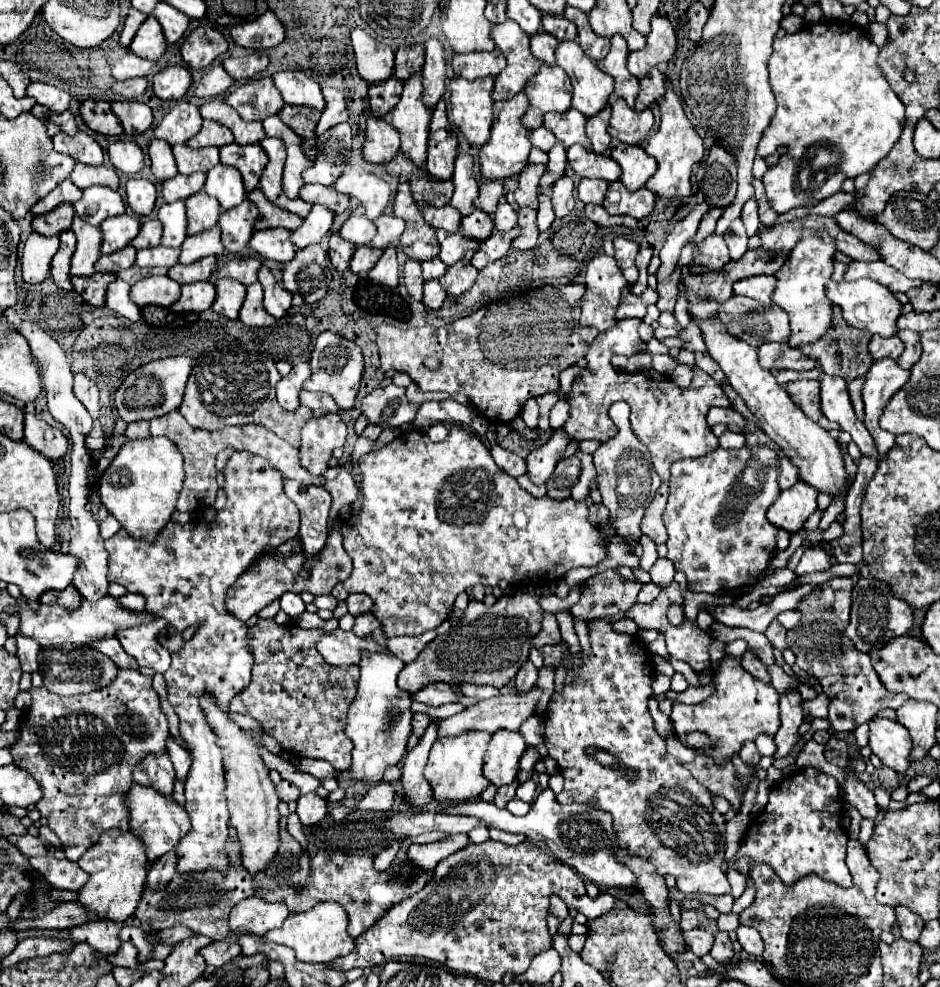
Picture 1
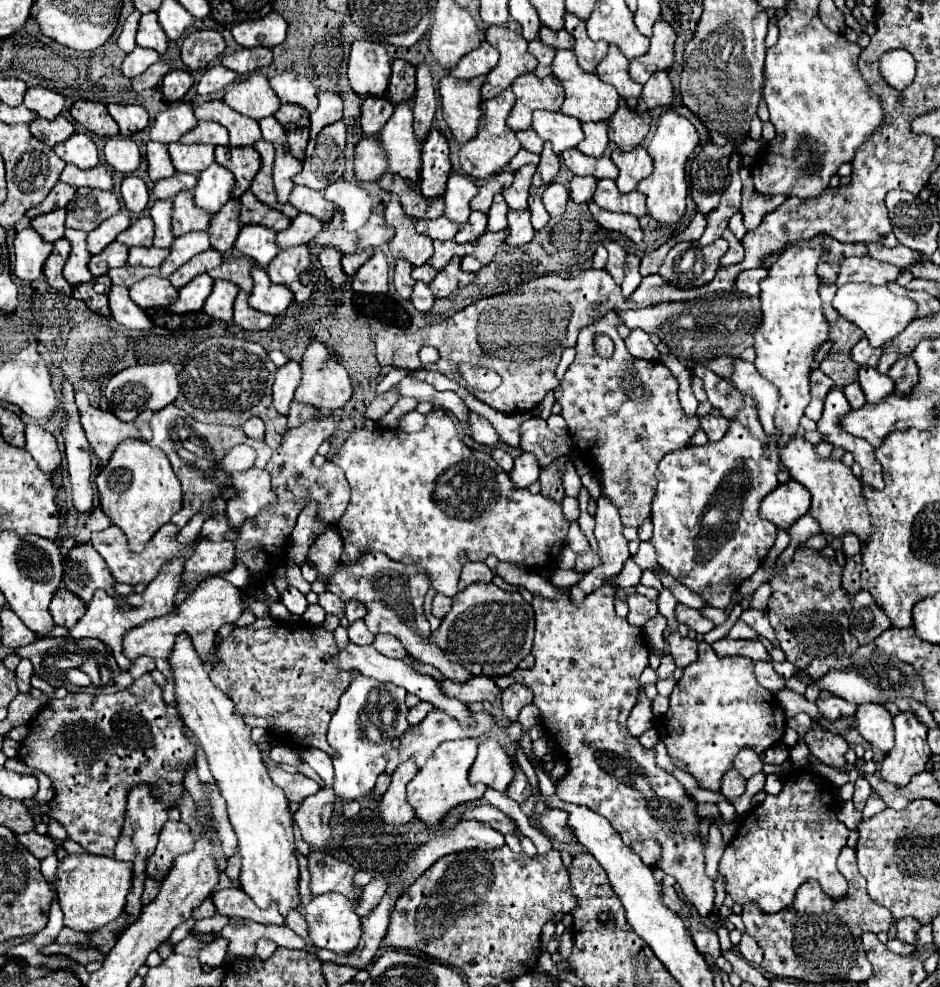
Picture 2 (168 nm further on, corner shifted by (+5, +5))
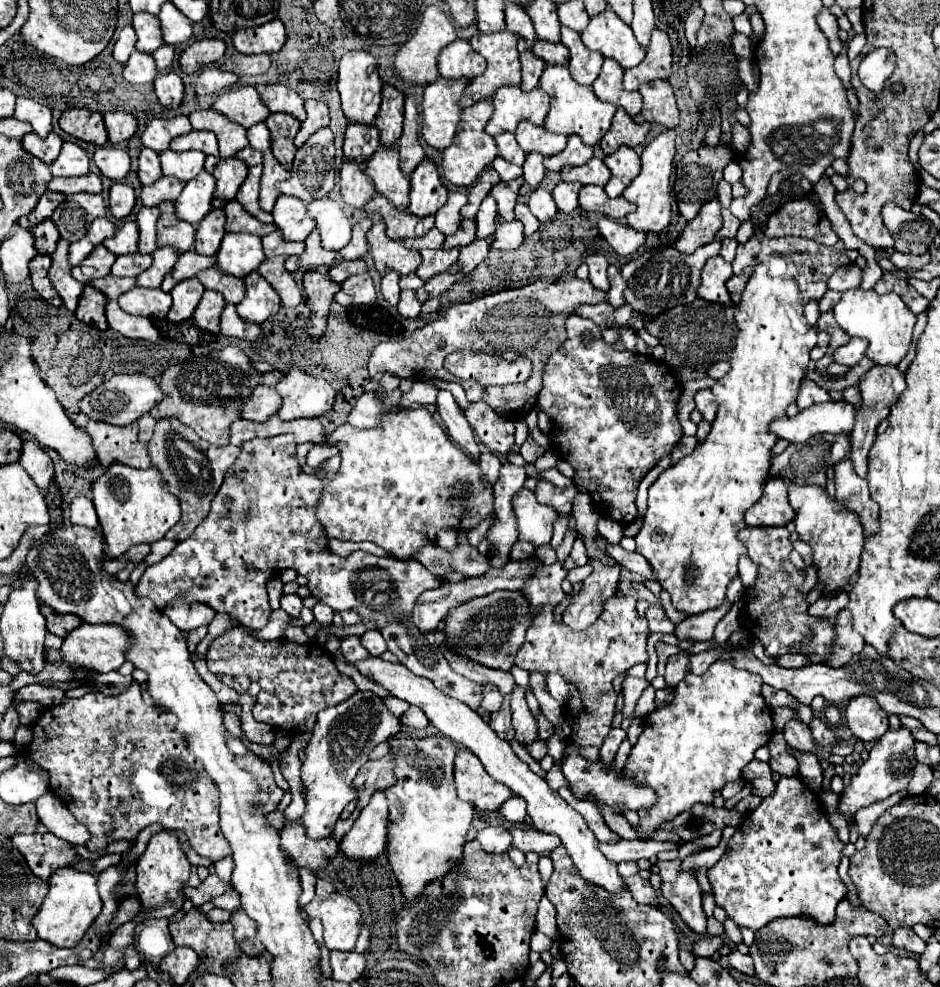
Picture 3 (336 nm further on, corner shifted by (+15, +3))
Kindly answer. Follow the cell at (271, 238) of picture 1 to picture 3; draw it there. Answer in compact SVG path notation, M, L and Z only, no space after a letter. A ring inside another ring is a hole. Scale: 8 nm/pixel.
M225 233L217 251L217 269L233 277L247 277L265 259L261 237L249 233Z

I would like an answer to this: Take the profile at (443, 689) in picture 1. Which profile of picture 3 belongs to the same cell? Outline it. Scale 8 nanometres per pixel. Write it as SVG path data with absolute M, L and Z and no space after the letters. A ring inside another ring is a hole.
M487 683L483 693L485 693L485 697L483 697L483 703L481 703L481 707L483 707L483 709L487 709L489 713L497 711L497 709L503 705L503 693L501 693L501 691L499 691L495 685Z

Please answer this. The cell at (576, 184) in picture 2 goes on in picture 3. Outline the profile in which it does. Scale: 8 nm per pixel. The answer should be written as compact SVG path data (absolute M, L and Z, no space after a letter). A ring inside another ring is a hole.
M561 181L561 183L555 185L553 199L555 199L555 205L557 205L557 209L561 213L571 213L579 205L577 203L579 189L581 189L579 183L565 183L565 181Z

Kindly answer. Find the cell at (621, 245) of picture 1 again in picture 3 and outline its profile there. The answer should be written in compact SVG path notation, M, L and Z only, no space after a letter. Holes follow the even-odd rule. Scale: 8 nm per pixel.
M589 255L585 259L587 267L589 267L589 281L595 289L599 291L607 291L609 289L609 281L607 281L607 259L603 255Z

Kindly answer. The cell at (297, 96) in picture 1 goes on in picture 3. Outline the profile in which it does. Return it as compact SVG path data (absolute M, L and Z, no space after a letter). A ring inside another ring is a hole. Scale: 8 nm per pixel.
M257 85L257 93L271 113L289 113L299 121L305 121L303 99L285 85Z

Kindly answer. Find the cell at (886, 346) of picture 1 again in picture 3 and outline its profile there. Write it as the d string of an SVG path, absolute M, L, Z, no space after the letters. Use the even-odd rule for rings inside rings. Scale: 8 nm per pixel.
M851 337L851 341L847 345L841 345L835 349L835 361L847 367L853 367L861 361L861 357L865 355L867 349L867 341L861 337Z

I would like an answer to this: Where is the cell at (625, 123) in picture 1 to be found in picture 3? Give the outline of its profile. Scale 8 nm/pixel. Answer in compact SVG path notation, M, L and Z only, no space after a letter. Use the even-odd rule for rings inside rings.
M617 109L615 117L613 117L613 125L611 129L607 131L607 135L601 139L601 149L605 155L611 155L615 153L621 145L627 145L627 147L637 147L645 141L647 133L649 133L651 125L649 123L637 123L625 113L625 109Z

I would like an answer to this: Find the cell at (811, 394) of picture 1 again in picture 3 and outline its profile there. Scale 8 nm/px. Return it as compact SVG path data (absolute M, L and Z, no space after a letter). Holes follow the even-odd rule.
M803 379L801 381L801 389L799 389L799 395L797 395L797 405L799 409L807 409L811 405L817 405L817 403L825 403L829 401L829 393L821 387L817 387L813 381L809 379Z

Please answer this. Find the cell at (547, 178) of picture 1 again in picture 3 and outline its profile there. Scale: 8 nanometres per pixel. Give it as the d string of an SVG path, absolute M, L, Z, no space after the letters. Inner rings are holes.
M529 153L525 163L523 163L523 187L519 189L521 195L527 195L539 187L539 183L545 177L545 167L543 167L543 157L539 153Z

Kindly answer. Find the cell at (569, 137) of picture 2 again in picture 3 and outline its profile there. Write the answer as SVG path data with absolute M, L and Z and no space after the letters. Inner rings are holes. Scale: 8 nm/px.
M521 121L521 125L519 125L517 131L515 131L515 139L517 139L519 147L521 147L525 153L537 151L537 153L541 153L543 157L557 155L557 153L561 153L561 151L565 149L565 145L567 145L567 137L565 137L565 135L547 133L543 127L535 127L535 125L529 123L529 121Z

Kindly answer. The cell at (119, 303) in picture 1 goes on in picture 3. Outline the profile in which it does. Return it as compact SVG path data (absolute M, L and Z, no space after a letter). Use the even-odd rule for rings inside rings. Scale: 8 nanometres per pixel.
M117 299L107 301L107 321L109 321L109 327L121 333L123 337L145 339L149 343L159 343L161 339L159 331L151 325L147 317L135 317L135 315L121 311L121 307L117 305Z

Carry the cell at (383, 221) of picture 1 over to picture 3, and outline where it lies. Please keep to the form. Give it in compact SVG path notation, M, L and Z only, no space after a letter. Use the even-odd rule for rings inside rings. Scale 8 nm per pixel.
M365 217L365 219L361 219L357 225L353 225L353 237L351 237L349 245L339 251L343 259L361 259L361 257L369 251L365 235L367 235L367 231L371 229L371 225L373 225L373 223L371 223L369 217Z

